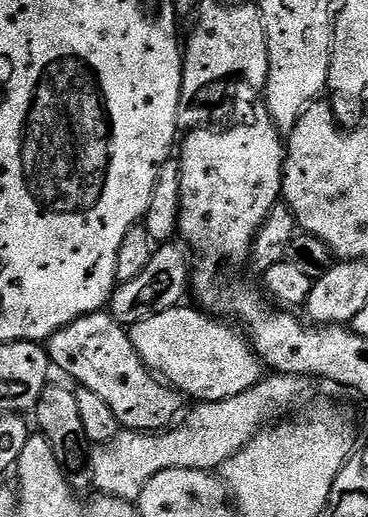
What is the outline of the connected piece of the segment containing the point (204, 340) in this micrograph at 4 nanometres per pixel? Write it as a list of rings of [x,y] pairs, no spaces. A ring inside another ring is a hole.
[[[179,303],[172,309],[153,313],[140,319],[135,325],[129,326],[130,338],[146,365],[183,394],[191,393],[195,402],[223,401],[232,395],[240,395],[240,391],[248,391],[248,387],[252,387],[257,381],[262,380],[264,362],[255,352],[247,334],[241,328],[231,324],[229,320],[215,319],[201,308],[193,308],[189,309],[186,303]]]

